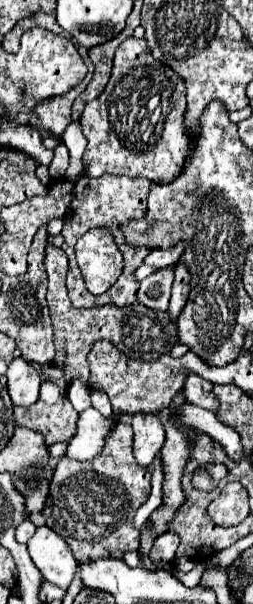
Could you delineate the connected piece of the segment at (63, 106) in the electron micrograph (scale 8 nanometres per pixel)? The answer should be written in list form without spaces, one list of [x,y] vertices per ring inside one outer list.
[[[77,45],[77,49],[79,49],[79,55],[83,57],[85,65],[89,67],[87,77],[85,77],[77,87],[73,87],[71,93],[65,93],[65,95],[61,95],[61,97],[53,97],[53,99],[43,101],[41,105],[37,105],[37,115],[39,115],[41,123],[43,123],[45,129],[49,129],[53,135],[63,135],[65,127],[71,123],[71,105],[73,105],[75,97],[83,93],[83,89],[87,87],[87,83],[91,81],[91,75],[93,75],[93,63],[91,63],[91,59],[89,59],[89,55],[87,55],[87,49],[81,47],[81,45]]]

